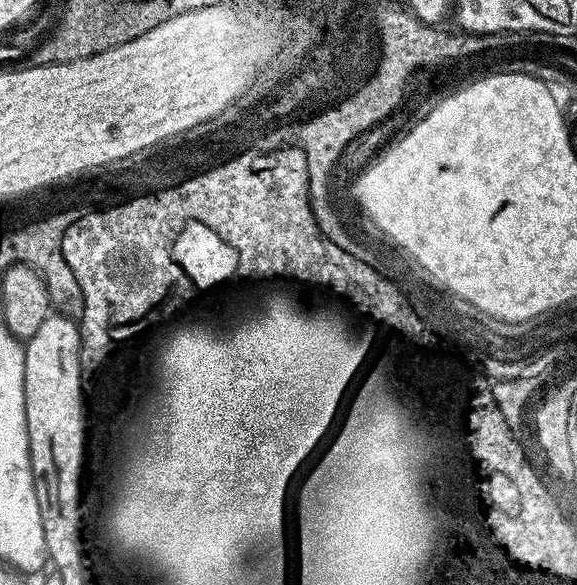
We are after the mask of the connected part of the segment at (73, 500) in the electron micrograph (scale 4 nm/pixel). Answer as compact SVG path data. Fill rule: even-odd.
M52 313L24 347L24 404L28 447L38 476L40 517L82 513L82 468L86 463L86 400L80 385L80 329L75 318Z

